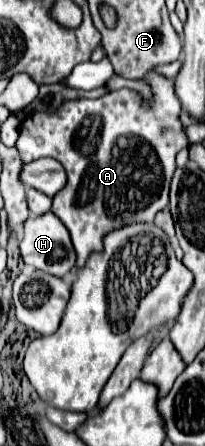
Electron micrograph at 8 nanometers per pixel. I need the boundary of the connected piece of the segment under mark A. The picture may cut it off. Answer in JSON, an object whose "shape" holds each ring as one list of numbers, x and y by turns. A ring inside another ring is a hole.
{"shape":[[149,69,143,81,151,87,151,97,145,99,135,89,109,91,99,99,71,99,61,103,53,113,31,113,19,131,17,151,21,161,35,161,41,157,57,159,67,173,67,185,53,197,53,213,63,221,71,233,71,241,77,253,77,267,83,267,91,253,103,251,103,239,107,233,131,223,153,223,155,215,169,203,169,183,175,171,175,155,187,147,185,125,181,123,181,103,173,89,173,79]]}

